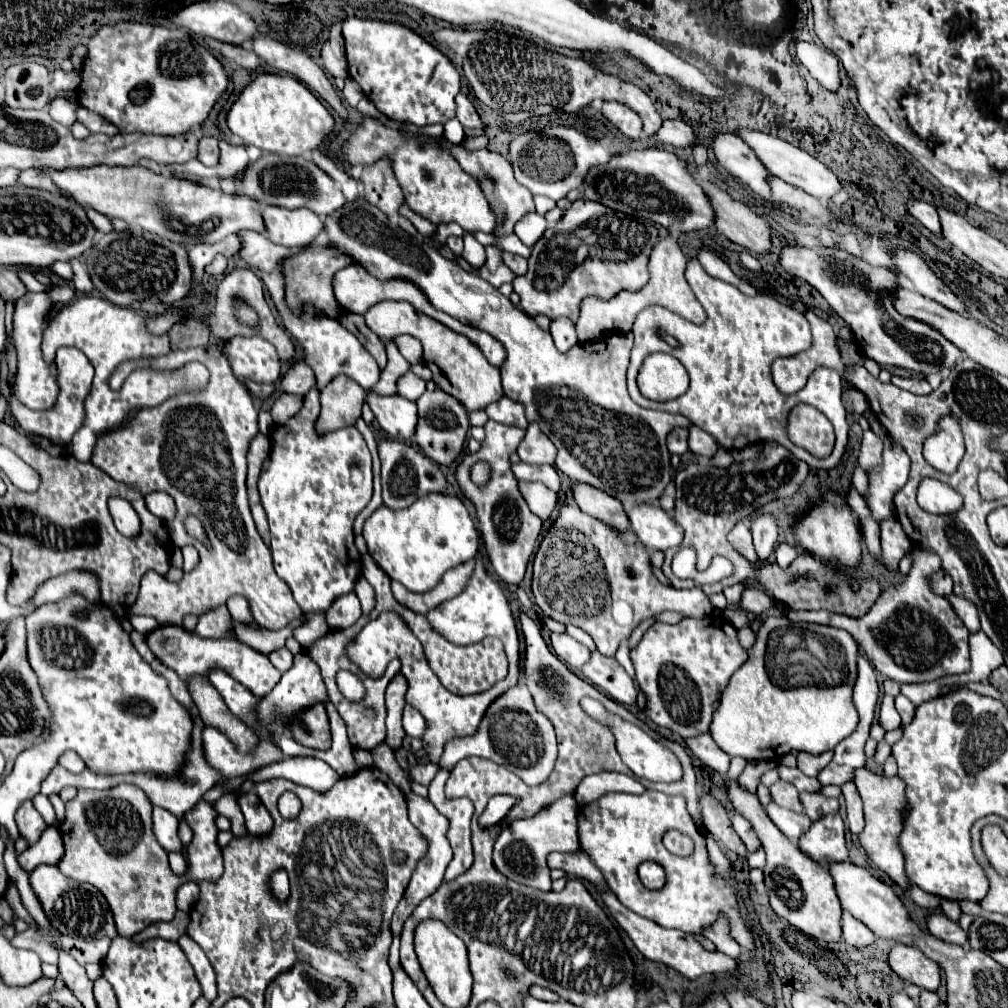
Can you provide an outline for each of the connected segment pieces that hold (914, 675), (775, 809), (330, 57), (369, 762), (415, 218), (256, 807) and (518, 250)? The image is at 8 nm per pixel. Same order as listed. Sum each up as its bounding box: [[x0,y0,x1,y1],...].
[[786,546,970,684],[766,802,812,842],[322,24,349,79],[353,749,373,768],[400,204,436,236],[238,790,272,836],[498,234,532,258]]

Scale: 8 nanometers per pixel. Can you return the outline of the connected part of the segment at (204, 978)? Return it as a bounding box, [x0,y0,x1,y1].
[178,936,216,1000]

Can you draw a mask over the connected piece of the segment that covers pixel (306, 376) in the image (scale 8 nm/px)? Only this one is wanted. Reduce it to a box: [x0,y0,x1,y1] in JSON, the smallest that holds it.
[280,358,314,396]

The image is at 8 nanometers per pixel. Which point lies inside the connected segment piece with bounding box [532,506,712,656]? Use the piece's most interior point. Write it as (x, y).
(581, 577)

